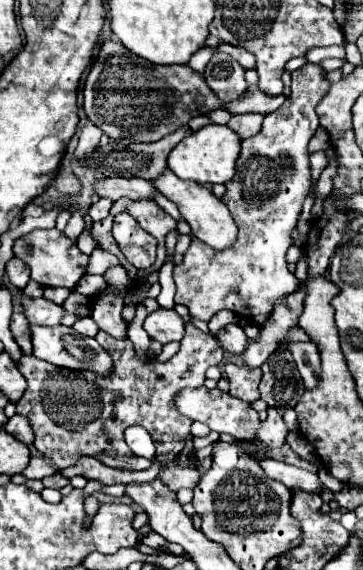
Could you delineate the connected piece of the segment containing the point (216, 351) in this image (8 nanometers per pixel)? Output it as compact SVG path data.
M186 324L186 334L180 342L180 350L168 362L140 360L130 338L118 340L104 330L98 330L96 340L102 348L112 350L114 358L114 374L94 392L84 392L78 398L78 372L62 370L58 366L50 366L34 356L24 356L18 362L22 376L28 382L24 396L16 404L16 412L26 416L36 434L34 446L50 458L50 462L62 470L74 466L80 456L94 456L102 464L120 470L146 470L150 468L150 460L136 456L124 442L124 430L128 426L140 424L144 426L156 446L156 458L162 467L158 478L173 492L181 488L193 489L200 481L200 474L192 468L182 468L174 462L178 452L186 446L186 438L190 436L192 420L178 412L176 396L184 388L200 388L204 386L204 372L212 364L220 364L224 350L214 340L212 334L204 334L194 324Z

